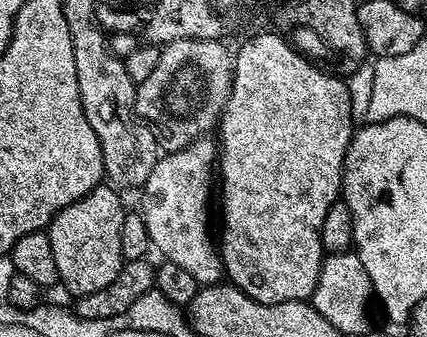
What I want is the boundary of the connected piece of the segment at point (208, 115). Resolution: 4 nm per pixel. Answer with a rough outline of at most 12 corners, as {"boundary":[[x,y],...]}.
{"boundary":[[216,39],[161,47],[137,116],[162,152],[218,126],[233,88]]}

